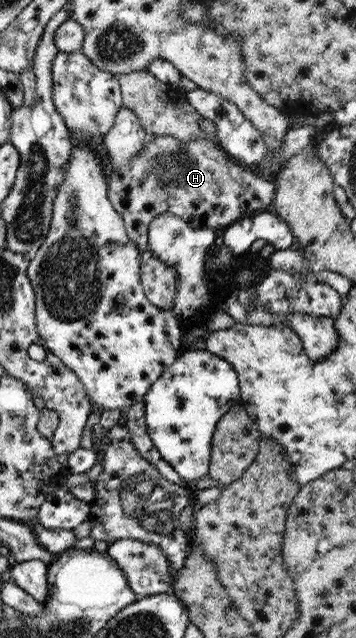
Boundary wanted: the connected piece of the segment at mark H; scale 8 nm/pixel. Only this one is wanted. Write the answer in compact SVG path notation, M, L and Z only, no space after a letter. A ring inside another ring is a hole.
M172 135L154 136L127 165L109 170L108 176L109 201L123 218L126 232L143 255L141 283L145 297L163 310L172 310L175 306L178 275L161 259L155 259L147 247L149 224L158 215L171 214L185 221L189 227L222 230L225 225L267 211L276 197L275 192L276 184L255 177L253 172L247 171L245 165L228 156L210 137L181 141Z

